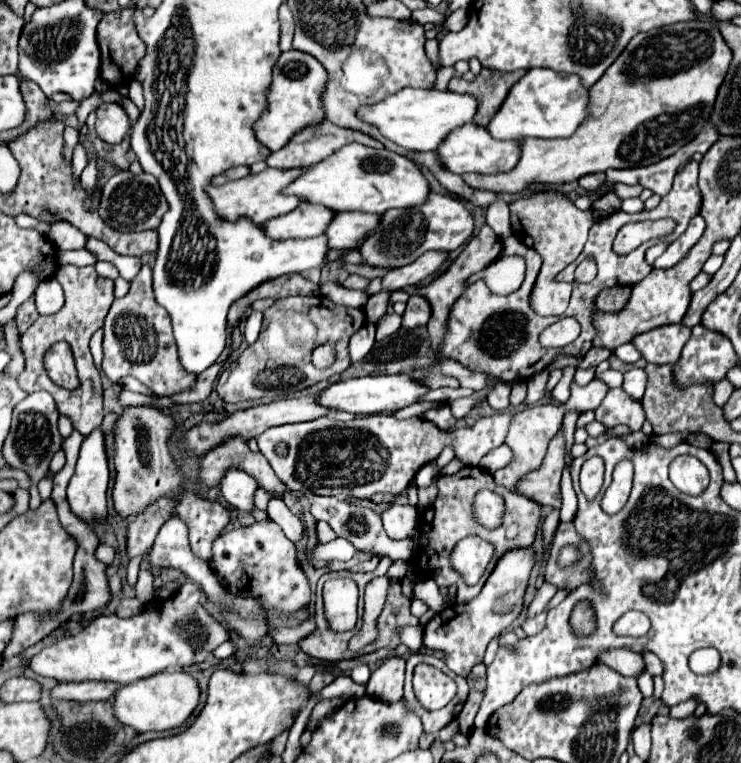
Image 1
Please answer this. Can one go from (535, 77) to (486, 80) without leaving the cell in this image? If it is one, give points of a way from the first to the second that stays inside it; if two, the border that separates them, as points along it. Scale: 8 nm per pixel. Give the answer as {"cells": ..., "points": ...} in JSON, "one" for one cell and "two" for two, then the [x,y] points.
{"cells":"two","points":[[499,107],[502,107],[508,92],[510,92],[514,84],[517,84],[517,81],[522,76],[526,75],[527,71]]}

